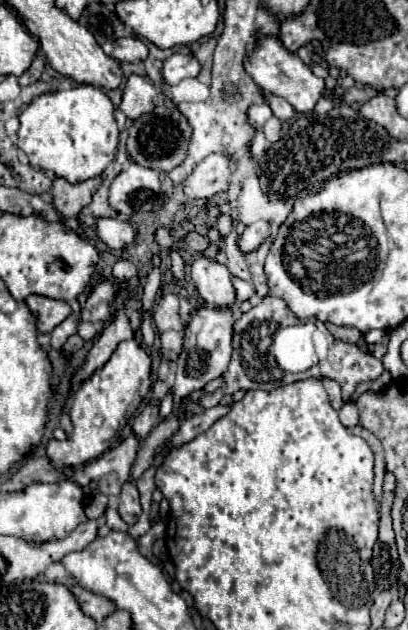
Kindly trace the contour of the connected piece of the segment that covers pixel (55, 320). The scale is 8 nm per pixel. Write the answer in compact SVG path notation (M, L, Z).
M33 294L25 302L37 318L39 332L51 332L55 326L59 326L71 314L69 304L63 300L51 300L51 298Z

